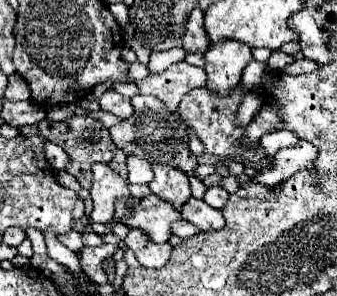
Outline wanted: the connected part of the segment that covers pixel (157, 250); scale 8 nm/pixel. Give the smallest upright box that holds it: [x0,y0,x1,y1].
[123,229,171,269]

